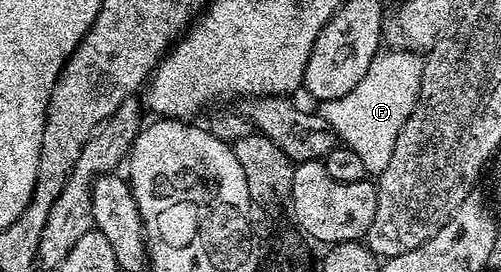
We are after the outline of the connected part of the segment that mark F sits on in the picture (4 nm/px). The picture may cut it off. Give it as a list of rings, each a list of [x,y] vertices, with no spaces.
[[[386,48],[375,55],[371,66],[364,74],[364,78],[356,84],[356,88],[340,99],[328,99],[320,106],[320,113],[324,120],[336,133],[341,145],[347,146],[356,156],[360,156],[360,161],[364,163],[367,175],[377,176],[388,168],[388,160],[392,160],[392,148],[396,148],[396,136],[400,136],[400,128],[412,116],[414,106],[418,103],[418,93],[420,92],[420,80],[422,79],[423,59],[412,56],[411,51],[399,50],[397,48]]]

